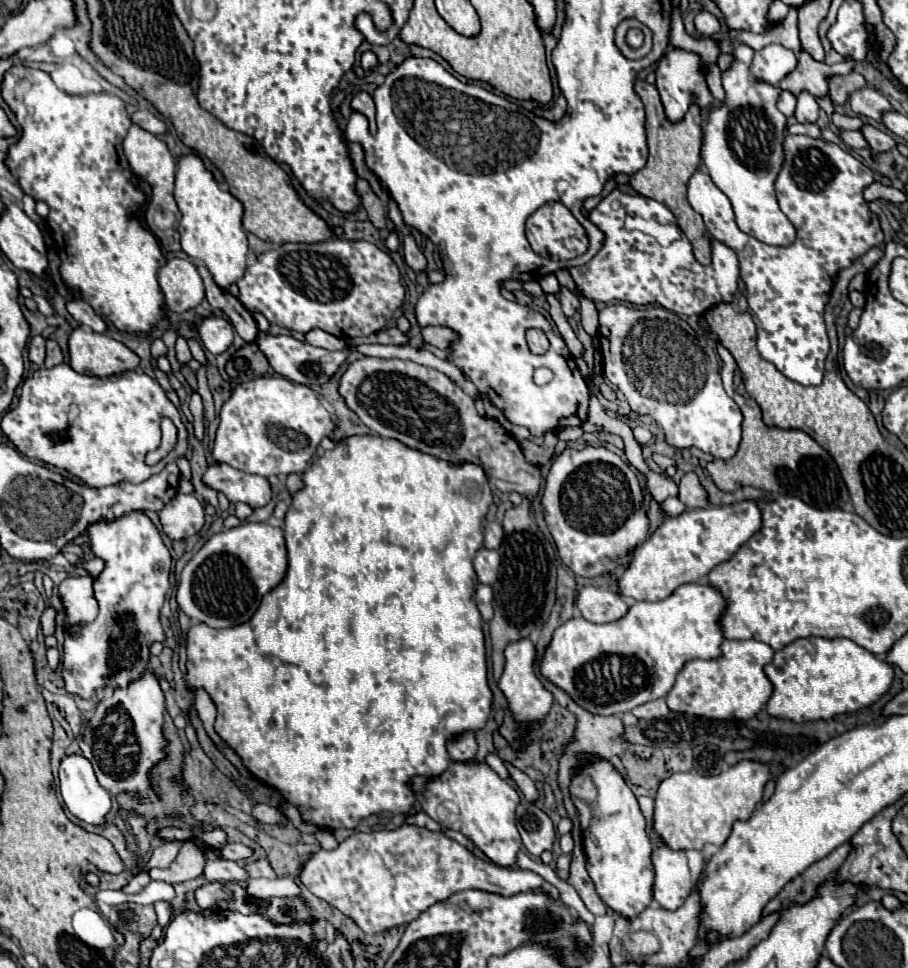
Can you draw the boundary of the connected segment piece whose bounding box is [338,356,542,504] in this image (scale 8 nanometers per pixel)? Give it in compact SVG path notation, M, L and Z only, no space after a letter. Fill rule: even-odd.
M362 358L348 366L340 378L340 394L346 406L378 436L398 440L412 450L450 462L478 464L488 482L500 492L518 492L532 504L538 496L540 470L524 460L518 442L508 436L498 422L482 418L474 400L458 388L446 374L398 358Z

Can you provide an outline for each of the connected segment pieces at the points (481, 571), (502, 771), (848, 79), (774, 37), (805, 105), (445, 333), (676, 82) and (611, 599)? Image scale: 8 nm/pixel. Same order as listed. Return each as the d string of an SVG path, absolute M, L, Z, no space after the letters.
M480 548L474 556L474 570L478 574L478 580L482 584L494 584L498 578L498 568L500 568L500 556L496 550L490 548Z
M488 754L488 758L486 758L486 764L502 778L502 780L512 780L512 776L510 776L510 772L506 770L506 766L504 766L504 762L496 756L496 754Z
M852 72L852 74L846 74L846 76L832 76L828 80L828 88L830 88L830 98L838 104L844 104L846 102L846 96L853 91L864 88L866 86L866 80L862 74L858 72Z
M792 8L786 18L766 34L758 34L756 36L752 32L730 32L730 38L742 38L742 42L752 46L754 50L760 50L760 48L764 48L768 44L779 43L798 55L802 52L802 46L800 46L797 22L797 10Z
M802 92L798 96L798 106L796 106L796 120L800 124L806 124L806 122L816 122L818 120L818 102L814 96Z
M426 326L422 328L422 338L424 342L440 348L440 350L446 350L450 346L452 340L456 340L456 332L452 332L450 328L436 328L436 326Z
M676 48L676 50L670 50L668 54L664 54L658 68L656 68L656 86L660 90L664 110L672 122L678 122L688 112L688 106L694 100L698 102L698 106L710 106L712 104L712 94L706 86L704 72L700 70L700 58L692 52L684 52L684 50Z
M582 586L576 590L576 606L588 622L614 622L628 612L628 604L620 594L594 586Z

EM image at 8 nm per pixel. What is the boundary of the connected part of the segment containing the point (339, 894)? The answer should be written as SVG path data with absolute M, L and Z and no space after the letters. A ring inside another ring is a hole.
M414 824L372 834L358 832L340 842L336 850L318 850L304 862L300 880L314 896L350 916L366 934L408 924L432 904L448 900L460 890L474 888L514 896L544 884L544 878L532 870L494 866L448 838L442 830L432 832Z

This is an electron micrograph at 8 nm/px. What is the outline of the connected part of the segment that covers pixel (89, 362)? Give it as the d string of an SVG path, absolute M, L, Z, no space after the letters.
M76 328L68 338L70 366L86 376L112 376L138 368L140 358L106 334Z

